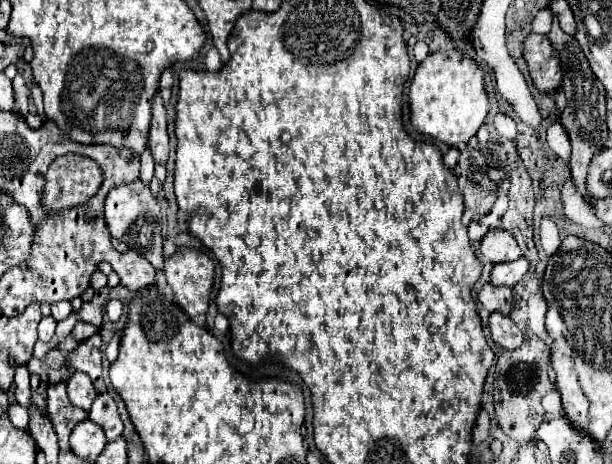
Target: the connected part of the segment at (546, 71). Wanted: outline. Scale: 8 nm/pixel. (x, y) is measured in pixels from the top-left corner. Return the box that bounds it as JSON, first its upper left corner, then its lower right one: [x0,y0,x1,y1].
[523,35,559,93]

